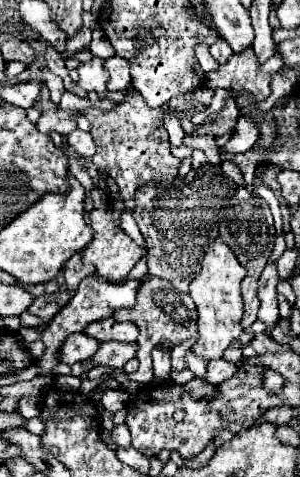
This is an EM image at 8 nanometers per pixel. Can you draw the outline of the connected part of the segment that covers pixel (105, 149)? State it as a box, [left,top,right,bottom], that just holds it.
[83,87,181,223]

